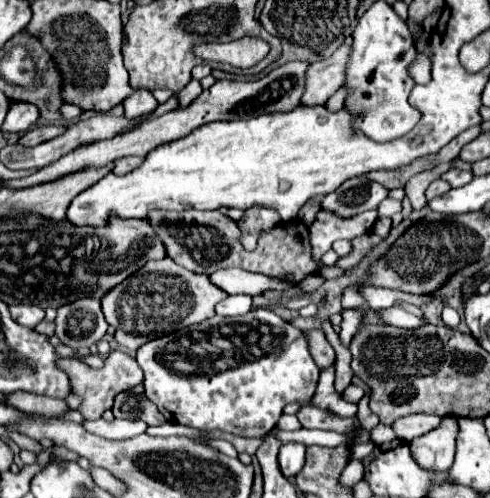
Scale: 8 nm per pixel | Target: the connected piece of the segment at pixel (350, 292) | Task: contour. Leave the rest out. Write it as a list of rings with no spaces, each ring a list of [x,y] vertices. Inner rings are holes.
[[[346,287],[342,295],[342,309],[352,309],[352,307],[366,307],[366,301],[358,293],[358,287]]]

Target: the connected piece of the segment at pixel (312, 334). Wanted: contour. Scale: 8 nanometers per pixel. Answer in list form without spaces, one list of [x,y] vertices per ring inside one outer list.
[[[308,329],[308,331],[304,331],[304,335],[306,335],[306,341],[308,341],[310,355],[320,365],[320,369],[330,367],[336,361],[336,353],[334,353],[332,345],[326,341],[324,333],[320,329]]]

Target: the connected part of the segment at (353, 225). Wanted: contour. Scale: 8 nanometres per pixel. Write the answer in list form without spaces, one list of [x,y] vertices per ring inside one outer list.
[[[324,209],[318,211],[314,223],[310,225],[310,239],[312,239],[312,251],[314,257],[320,261],[320,257],[332,247],[336,239],[354,239],[364,233],[368,233],[378,217],[378,211],[366,211],[352,217],[340,217],[334,213],[328,213]]]

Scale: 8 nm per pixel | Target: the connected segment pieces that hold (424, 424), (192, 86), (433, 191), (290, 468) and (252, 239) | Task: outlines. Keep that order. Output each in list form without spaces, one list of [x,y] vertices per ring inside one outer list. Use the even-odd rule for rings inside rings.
[[[408,415],[408,417],[394,421],[392,427],[394,427],[398,439],[410,443],[410,439],[416,439],[420,435],[434,431],[436,427],[440,427],[440,423],[442,423],[442,417],[438,417],[438,415]]]
[[[195,79],[191,81],[178,92],[179,105],[181,107],[188,106],[203,91],[200,82]]]
[[[436,179],[436,181],[432,181],[432,183],[430,183],[430,187],[428,187],[426,195],[428,195],[428,199],[434,199],[434,197],[440,197],[442,193],[446,193],[448,189],[450,189],[450,183],[448,183],[448,181]]]
[[[296,441],[284,443],[280,447],[280,453],[278,453],[278,463],[280,463],[282,475],[292,479],[304,465],[304,453],[306,453],[304,443],[296,443]]]
[[[250,207],[246,209],[246,215],[242,221],[238,221],[242,231],[244,231],[244,237],[242,237],[242,245],[248,251],[253,251],[256,248],[256,239],[258,239],[258,233],[262,229],[270,229],[274,225],[280,223],[280,215],[276,211],[270,211],[266,207]]]

